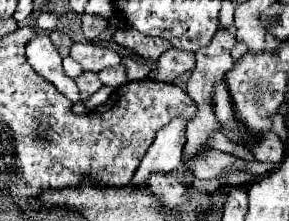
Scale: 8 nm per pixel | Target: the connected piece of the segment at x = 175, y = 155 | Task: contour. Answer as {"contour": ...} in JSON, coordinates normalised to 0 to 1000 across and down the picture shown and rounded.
{"contour":[[[602,529],[547,602],[519,674],[505,683],[478,783],[457,810],[457,837],[498,846],[526,774],[554,783],[616,783],[630,747],[630,674],[644,647],[644,538]]]}

